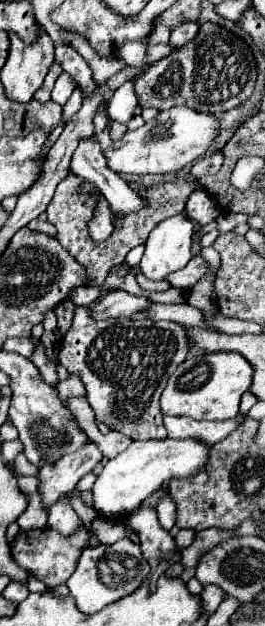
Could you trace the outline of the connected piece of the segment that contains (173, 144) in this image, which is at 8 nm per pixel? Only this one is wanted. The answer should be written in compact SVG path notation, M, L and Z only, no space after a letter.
M174 106L160 112L142 128L126 132L118 142L104 148L106 164L118 174L176 174L186 164L196 162L208 150L218 134L218 118L214 114L200 114L186 106Z

